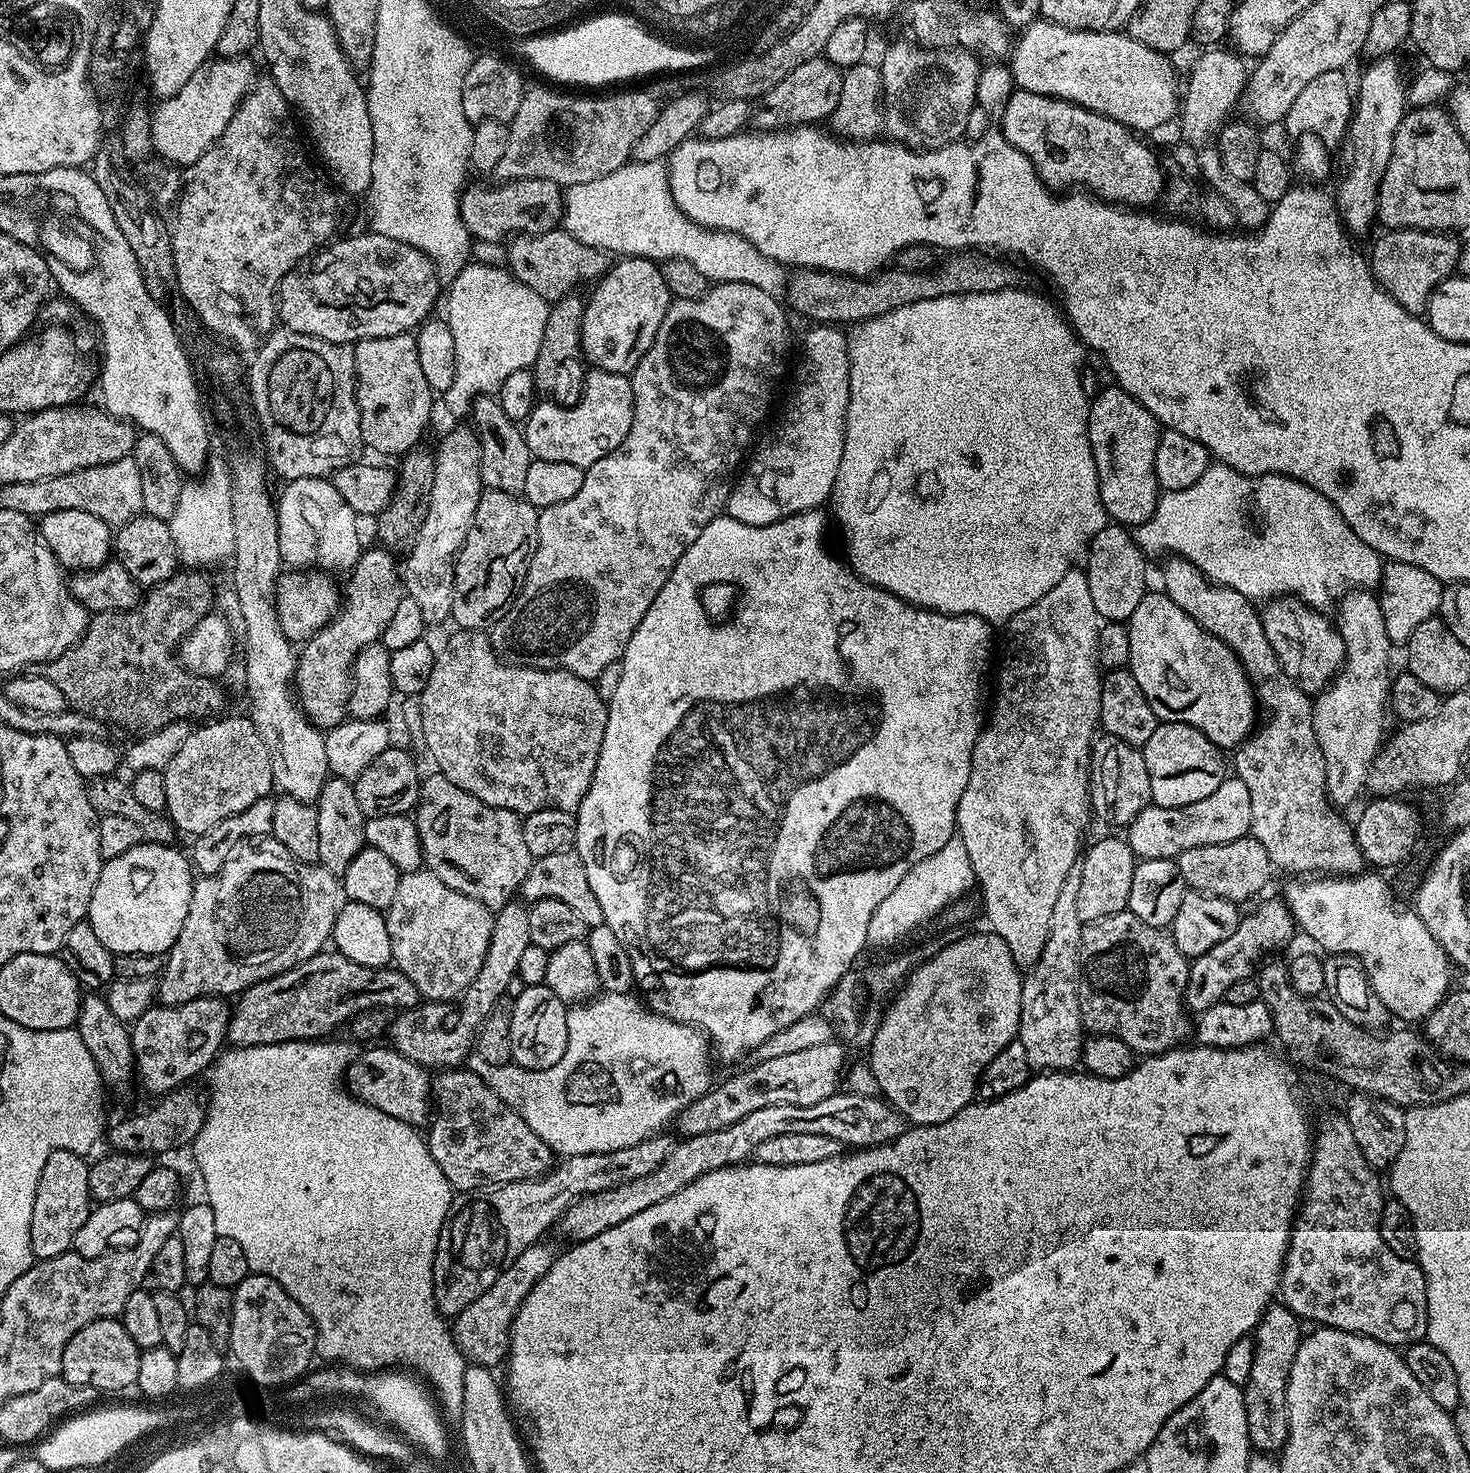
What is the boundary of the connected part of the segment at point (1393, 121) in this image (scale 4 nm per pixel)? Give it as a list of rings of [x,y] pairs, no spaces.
[[[1389,56],[1371,61],[1360,80],[1360,92],[1358,88],[1354,96],[1354,115],[1346,135],[1349,141],[1352,139],[1352,165],[1349,166],[1348,173],[1345,174],[1344,181],[1340,184],[1340,189],[1335,189],[1334,192],[1340,221],[1352,234],[1364,232],[1372,223],[1374,225],[1377,223],[1378,198],[1376,196],[1380,193],[1382,174],[1386,174],[1386,166],[1390,162],[1390,154],[1394,150],[1394,134],[1400,123],[1404,121],[1404,113],[1408,103],[1406,80],[1403,80],[1400,66],[1394,59],[1396,58]]]

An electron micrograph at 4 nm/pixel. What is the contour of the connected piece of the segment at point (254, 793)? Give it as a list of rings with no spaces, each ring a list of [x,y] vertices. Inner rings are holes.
[[[247,715],[223,716],[216,718],[221,720],[201,723],[204,725],[188,735],[186,742],[182,742],[182,750],[178,750],[178,754],[174,754],[174,758],[170,758],[170,762],[164,767],[166,815],[181,833],[189,832],[189,837],[192,838],[211,833],[211,828],[216,828],[219,824],[221,827],[234,814],[246,810],[246,806],[254,806],[254,802],[269,795],[274,788],[270,754],[252,719]]]

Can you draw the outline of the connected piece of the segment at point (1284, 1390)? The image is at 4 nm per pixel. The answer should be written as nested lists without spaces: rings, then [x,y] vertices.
[[[1273,1302],[1262,1314],[1254,1329],[1254,1367],[1250,1378],[1242,1385],[1246,1406],[1248,1443],[1257,1453],[1279,1454],[1288,1441],[1288,1379],[1294,1354],[1302,1339],[1302,1321],[1283,1302]]]

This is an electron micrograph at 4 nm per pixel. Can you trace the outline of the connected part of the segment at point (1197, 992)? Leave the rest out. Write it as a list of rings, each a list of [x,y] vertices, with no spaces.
[[[1283,899],[1268,900],[1257,912],[1252,912],[1249,916],[1247,913],[1241,919],[1238,930],[1234,930],[1234,934],[1230,934],[1230,938],[1218,942],[1218,946],[1214,946],[1214,950],[1206,950],[1206,954],[1195,957],[1191,961],[1186,990],[1184,991],[1184,1002],[1187,1011],[1192,1014],[1199,1014],[1205,1012],[1210,1006],[1221,1003],[1226,990],[1230,990],[1230,986],[1234,986],[1234,982],[1250,980],[1257,975],[1258,965],[1265,959],[1265,957],[1263,958],[1264,952],[1272,952],[1275,948],[1286,947],[1291,942],[1292,935],[1297,935],[1297,932],[1296,919],[1290,914],[1288,907],[1284,905]]]

